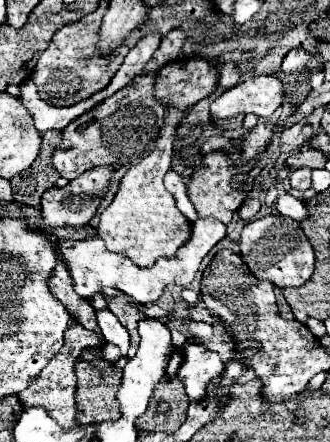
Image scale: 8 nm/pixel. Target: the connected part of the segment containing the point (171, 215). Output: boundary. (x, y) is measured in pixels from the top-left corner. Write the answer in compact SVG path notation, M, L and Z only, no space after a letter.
M170 108L166 122L160 130L160 140L156 148L134 168L126 172L120 182L120 188L112 200L112 204L102 212L98 236L104 240L106 248L112 252L126 254L138 266L154 266L156 258L160 256L174 256L176 250L190 238L190 222L178 212L174 198L164 188L164 174L170 170L172 162L172 144L176 138L178 124L186 110Z

